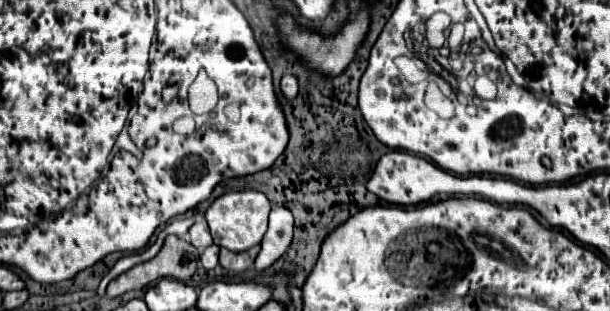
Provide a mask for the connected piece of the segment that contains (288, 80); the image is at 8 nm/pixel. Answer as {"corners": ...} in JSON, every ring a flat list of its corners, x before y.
{"corners":[[285,75,285,77,281,79,281,91,283,91,283,95,285,95,287,99,295,99,295,95,297,95,297,91,299,91,297,77]]}

